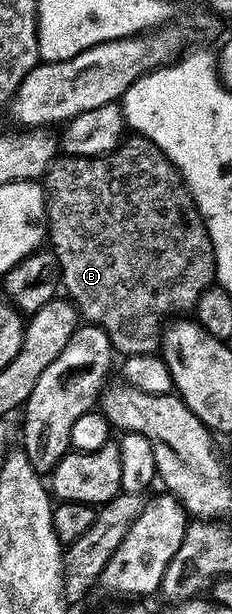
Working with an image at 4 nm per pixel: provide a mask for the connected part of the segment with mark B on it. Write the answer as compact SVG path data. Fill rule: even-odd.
M132 134L113 152L101 156L61 155L44 173L42 187L50 251L60 263L60 282L63 291L68 291L67 299L87 323L98 325L108 335L117 353L153 355L160 346L164 316L191 313L200 295L216 280L212 239L188 183L153 140Z

